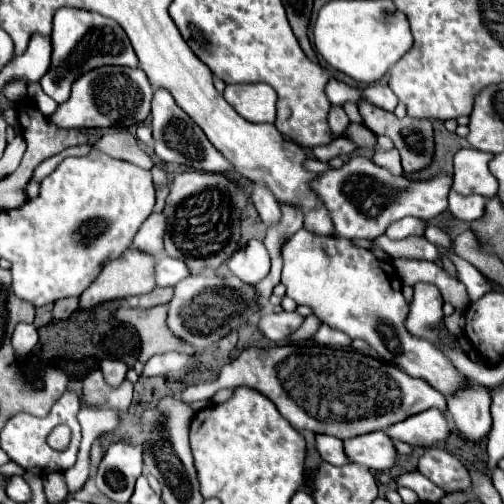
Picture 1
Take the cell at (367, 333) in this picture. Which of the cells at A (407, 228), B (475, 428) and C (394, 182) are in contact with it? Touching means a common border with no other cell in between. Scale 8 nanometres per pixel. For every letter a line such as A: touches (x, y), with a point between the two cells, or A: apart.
A: apart
B: touches (456, 389)
C: touches (344, 237)

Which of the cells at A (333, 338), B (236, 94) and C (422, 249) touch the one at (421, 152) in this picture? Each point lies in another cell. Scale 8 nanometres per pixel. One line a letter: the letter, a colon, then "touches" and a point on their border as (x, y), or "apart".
A: apart
B: apart
C: apart

